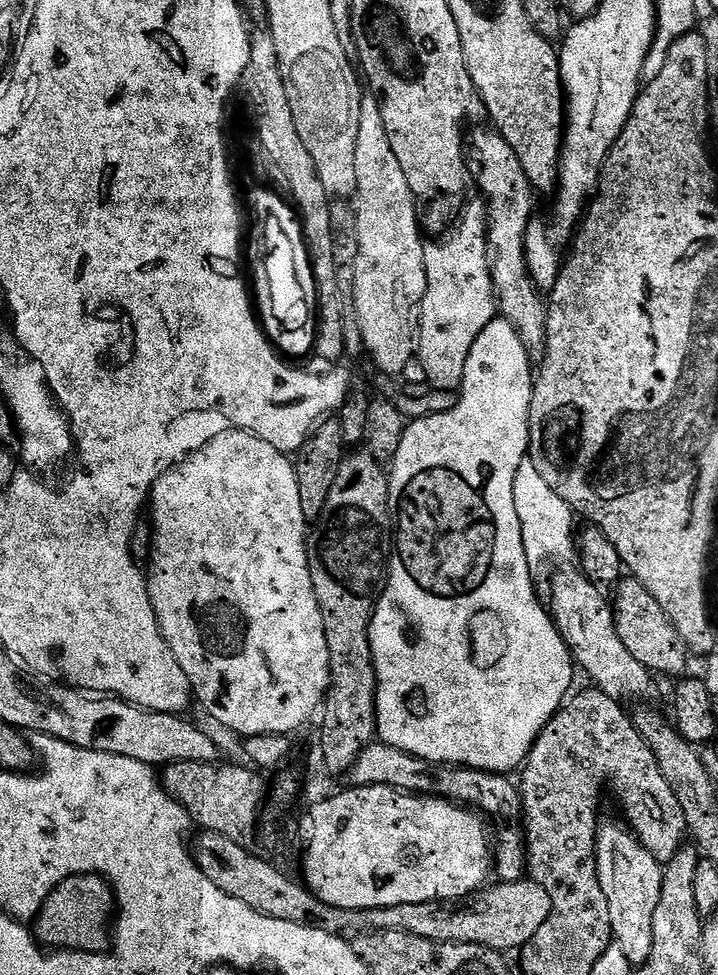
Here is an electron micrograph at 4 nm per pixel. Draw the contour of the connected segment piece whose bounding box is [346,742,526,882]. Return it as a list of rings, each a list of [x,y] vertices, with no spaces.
[[[373,742],[366,746],[366,750],[362,750],[358,762],[354,762],[354,766],[346,774],[346,780],[353,788],[390,786],[399,792],[417,796],[440,796],[444,800],[453,800],[456,804],[463,804],[483,814],[494,825],[495,875],[503,882],[525,879],[524,797],[521,796],[519,787],[508,781],[511,779],[507,775],[459,768],[456,764],[435,764],[406,754],[389,744]]]

